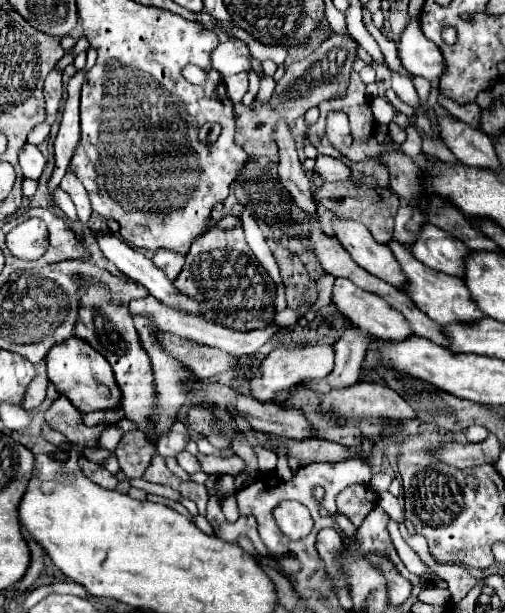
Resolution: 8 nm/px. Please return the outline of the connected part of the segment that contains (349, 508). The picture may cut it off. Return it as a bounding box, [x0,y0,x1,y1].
[336,485,377,527]

